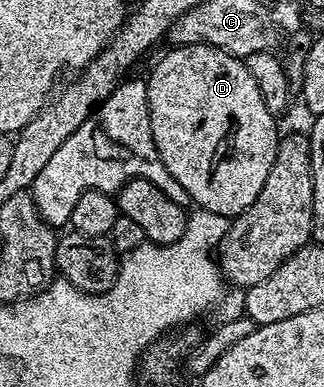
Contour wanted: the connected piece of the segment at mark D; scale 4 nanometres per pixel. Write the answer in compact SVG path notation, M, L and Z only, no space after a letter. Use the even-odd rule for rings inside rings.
M184 44L170 49L155 64L151 76L146 77L147 93L149 94L149 118L151 119L151 129L153 130L153 142L159 151L161 162L165 162L165 170L173 174L181 186L185 186L185 194L189 194L191 204L196 209L213 214L221 214L228 218L240 216L245 209L253 206L257 194L261 194L261 186L265 186L265 178L269 178L269 169L273 166L273 158L277 154L281 129L277 125L277 117L269 114L269 109L265 106L265 101L261 98L261 90L257 90L257 81L253 79L253 74L249 74L246 63L240 57L229 54L220 48L214 48L208 44Z

